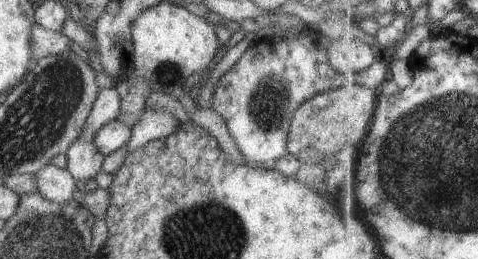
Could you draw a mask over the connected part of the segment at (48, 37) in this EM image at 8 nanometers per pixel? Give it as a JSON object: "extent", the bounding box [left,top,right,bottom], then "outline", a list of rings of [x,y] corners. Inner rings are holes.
{"extent":[30,22,81,61],"outline":[[[37,22],[32,23],[30,35],[31,61],[37,61],[42,57],[60,54],[65,50],[73,50],[74,48],[81,52],[78,46],[75,47],[75,43],[71,42],[67,36],[45,29]]]}

